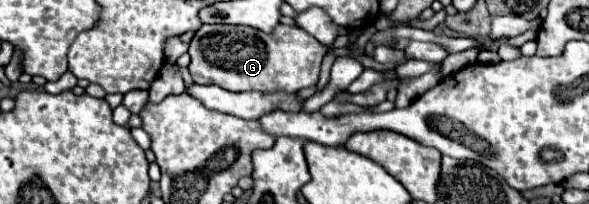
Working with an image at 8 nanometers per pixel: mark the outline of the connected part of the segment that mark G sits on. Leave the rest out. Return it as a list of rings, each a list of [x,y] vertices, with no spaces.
[[[203,24],[193,40],[189,42],[189,56],[191,56],[191,64],[189,64],[189,72],[193,82],[197,84],[217,84],[225,90],[231,92],[251,92],[251,90],[259,90],[259,92],[287,92],[293,94],[301,88],[309,88],[315,86],[319,80],[319,68],[321,68],[321,60],[325,56],[327,48],[323,44],[319,44],[311,34],[303,32],[301,28],[293,28],[293,26],[277,26],[275,32],[265,34],[259,32],[255,28],[249,26],[229,26],[229,24]]]

